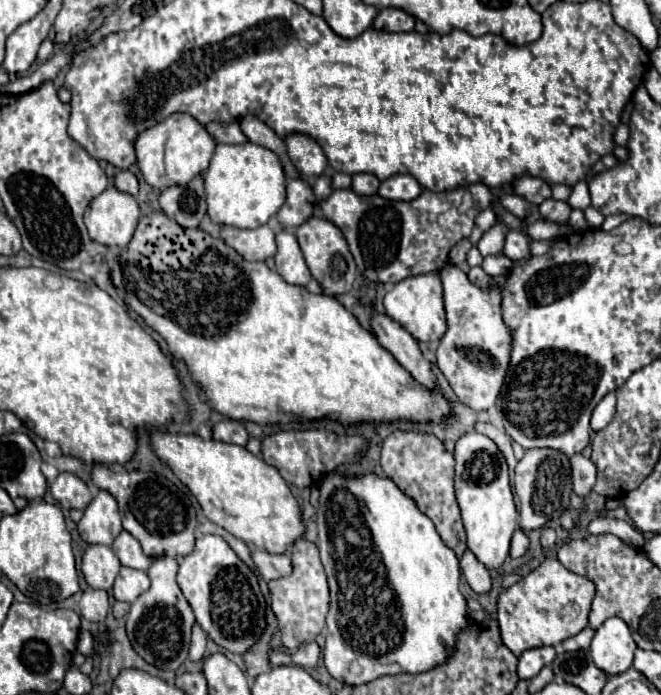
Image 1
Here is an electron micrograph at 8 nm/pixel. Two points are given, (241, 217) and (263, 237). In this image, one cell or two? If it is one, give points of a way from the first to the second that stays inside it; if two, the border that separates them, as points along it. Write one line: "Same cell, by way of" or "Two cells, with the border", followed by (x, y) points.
Two cells, with the border (218, 228), (223, 226), (232, 226), (240, 229), (255, 229), (259, 228), (259, 226), (270, 224)

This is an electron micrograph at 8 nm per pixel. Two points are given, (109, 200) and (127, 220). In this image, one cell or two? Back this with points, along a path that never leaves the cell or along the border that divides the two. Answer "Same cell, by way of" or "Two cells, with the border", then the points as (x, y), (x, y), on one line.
Same cell, by way of (124, 206)

